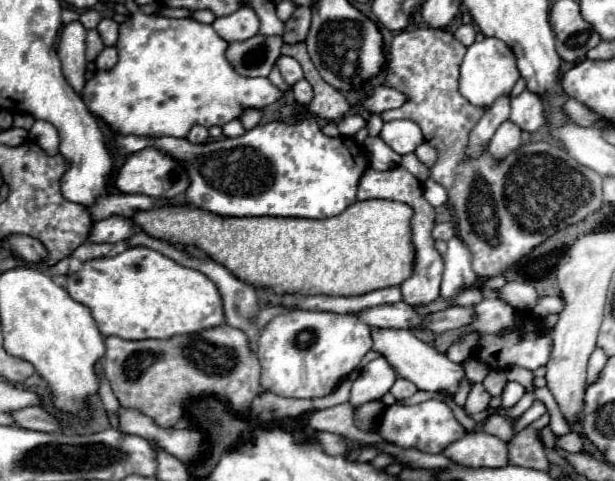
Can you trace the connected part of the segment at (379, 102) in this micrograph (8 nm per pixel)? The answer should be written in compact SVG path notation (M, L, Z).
M377 87L373 89L373 93L365 99L365 109L369 109L371 113L383 113L387 109L397 109L407 101L407 95L403 95L397 89L391 87Z

